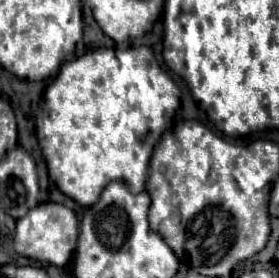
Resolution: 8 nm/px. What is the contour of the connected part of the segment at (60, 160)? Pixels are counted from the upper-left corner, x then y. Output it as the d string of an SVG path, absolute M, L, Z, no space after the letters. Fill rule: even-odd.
M130 46L126 50L89 50L84 56L62 64L60 74L46 88L42 102L40 114L34 115L35 129L38 136L47 142L41 148L48 164L50 180L56 182L56 186L80 206L96 204L102 188L112 180L126 182L134 194L142 192L145 189L148 162L165 130L165 113L176 113L181 106L178 86L160 68L154 52L148 46Z

